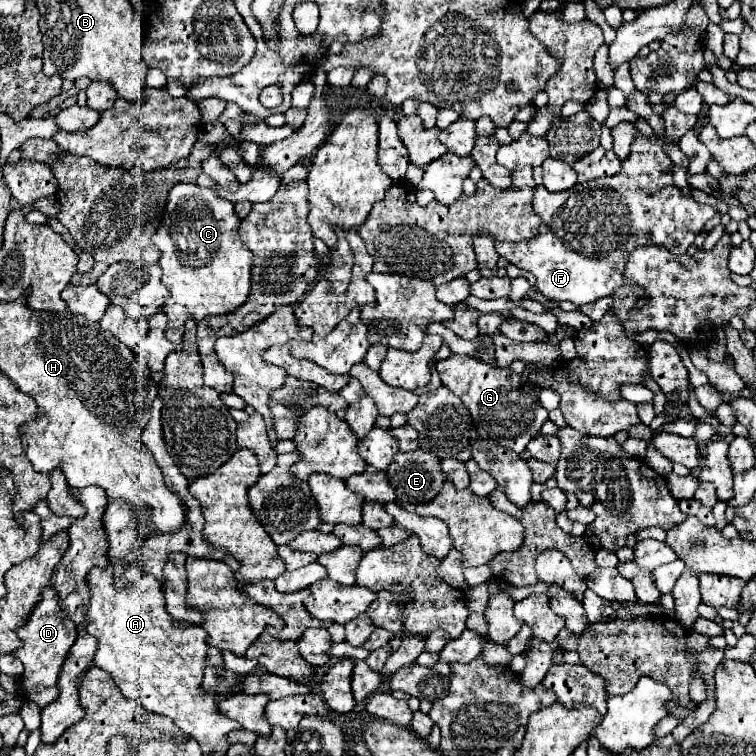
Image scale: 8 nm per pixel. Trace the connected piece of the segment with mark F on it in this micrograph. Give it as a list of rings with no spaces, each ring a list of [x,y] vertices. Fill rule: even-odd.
[[[637,136],[631,148],[631,156],[623,160],[623,170],[611,178],[599,178],[583,184],[575,184],[565,192],[547,192],[545,186],[535,188],[533,210],[541,218],[539,234],[525,242],[499,242],[495,250],[501,258],[517,268],[535,274],[535,288],[549,300],[569,300],[575,306],[597,302],[603,296],[611,296],[623,284],[623,270],[637,246],[659,244],[667,246],[673,254],[685,254],[695,236],[703,232],[705,224],[715,216],[713,206],[697,204],[693,198],[685,198],[671,180],[671,160],[663,152],[663,140]]]

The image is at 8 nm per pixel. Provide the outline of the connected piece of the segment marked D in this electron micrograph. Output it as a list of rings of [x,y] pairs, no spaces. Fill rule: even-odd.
[[[53,588],[41,590],[41,600],[35,604],[27,622],[15,628],[15,634],[23,642],[23,646],[13,650],[11,654],[25,666],[25,672],[19,678],[19,692],[25,696],[25,700],[35,702],[39,708],[43,708],[57,698],[57,676],[61,672],[61,664],[69,648],[73,646],[73,640],[77,638],[75,624],[67,622],[63,610],[57,604],[57,594],[53,592]]]

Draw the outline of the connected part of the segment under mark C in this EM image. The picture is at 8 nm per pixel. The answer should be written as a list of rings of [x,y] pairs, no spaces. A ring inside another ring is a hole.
[[[175,184],[169,190],[161,226],[151,240],[161,252],[161,282],[171,294],[163,306],[171,342],[183,338],[187,318],[201,320],[209,314],[233,312],[247,300],[253,256],[239,238],[239,224],[241,218],[235,214],[233,204],[223,200],[213,188]]]

